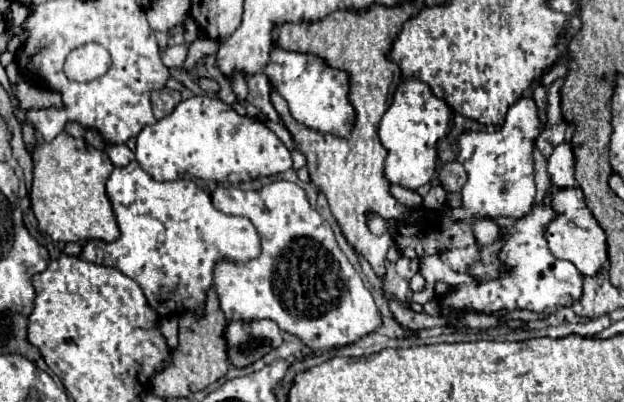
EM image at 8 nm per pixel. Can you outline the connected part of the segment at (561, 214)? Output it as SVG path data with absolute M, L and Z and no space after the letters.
M552 188L552 204L558 216L550 222L546 230L546 238L550 244L550 252L560 258L572 262L580 274L584 276L594 276L600 272L604 262L608 260L608 248L606 248L606 234L588 210L582 190L580 188Z

